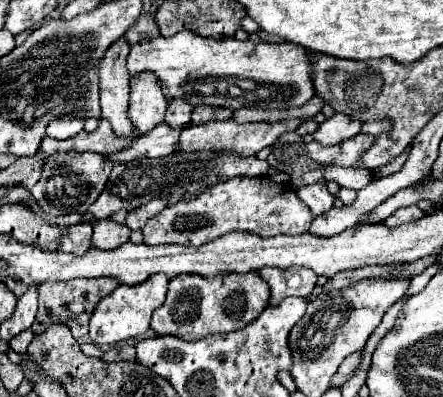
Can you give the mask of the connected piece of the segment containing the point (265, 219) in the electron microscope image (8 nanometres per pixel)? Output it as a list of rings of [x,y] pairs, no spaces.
[[[234,177],[226,183],[212,185],[190,201],[178,201],[168,205],[158,215],[150,217],[144,225],[146,245],[204,245],[230,231],[248,231],[260,237],[274,235],[302,235],[310,229],[312,213],[298,199],[290,185],[274,183],[270,177]]]

